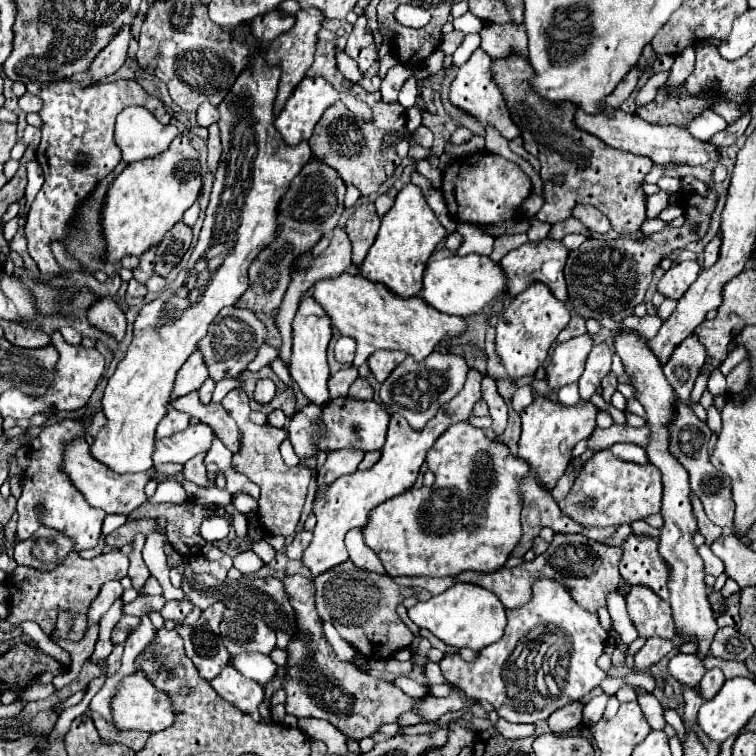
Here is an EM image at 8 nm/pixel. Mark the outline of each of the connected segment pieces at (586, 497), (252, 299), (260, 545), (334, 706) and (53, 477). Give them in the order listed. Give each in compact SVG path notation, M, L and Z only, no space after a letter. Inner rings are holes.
M604 449L582 465L582 471L576 477L570 493L558 505L564 515L584 527L620 527L622 523L632 523L658 513L662 491L664 487L656 467L620 461L610 449Z
M310 159L308 165L302 169L302 173L292 181L290 191L284 195L280 203L280 231L278 239L268 245L250 265L250 287L248 291L240 297L236 307L240 309L252 309L256 313L264 311L276 311L284 299L284 293L290 285L290 267L292 261L310 251L322 237L324 233L332 231L338 225L338 219L344 211L344 193L346 185L340 179L340 175L328 167L326 163L318 159Z
M258 541L258 543L254 543L254 545L252 545L252 551L258 553L260 559L262 559L264 563L270 563L270 561L276 557L276 549L274 549L272 545L268 545L266 541Z
M288 575L284 579L284 589L288 591L290 601L296 609L296 617L298 617L298 635L288 645L290 657L288 657L288 673L286 673L286 681L284 681L284 691L288 693L284 707L286 707L288 715L294 715L298 719L300 717L326 719L326 721L334 723L346 737L354 737L360 741L364 737L372 737L382 723L396 723L402 713L412 711L412 707L420 699L408 697L404 691L400 691L392 683L382 681L382 679L374 679L372 675L366 675L364 671L356 669L352 663L344 663L336 657L336 653L326 643L324 633L322 633L322 619L318 617L316 607L314 607L314 583L312 583L312 579L302 577L302 575Z
M104 411L94 413L90 419L62 419L62 421L50 421L50 425L30 443L30 467L24 473L24 485L22 495L18 499L18 525L16 535L18 539L28 539L38 531L40 525L62 529L66 535L70 535L76 541L76 551L92 549L98 543L98 535L102 529L102 521L106 513L102 509L96 509L84 501L84 495L74 487L72 479L62 471L62 459L64 459L64 447L78 439L78 437L96 437L100 427L106 425ZM44 505L42 517L38 519L36 507Z

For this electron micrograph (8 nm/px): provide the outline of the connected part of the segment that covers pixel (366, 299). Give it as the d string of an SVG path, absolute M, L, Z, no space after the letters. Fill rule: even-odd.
M340 273L338 277L332 279L322 279L316 281L310 289L308 295L320 303L320 307L326 311L330 317L332 325L346 337L354 337L358 343L356 349L356 359L352 368L345 368L331 376L328 381L328 388L332 399L347 397L350 385L358 378L358 367L366 363L366 359L378 351L378 349L400 349L406 351L408 355L414 355L416 361L426 359L434 347L446 337L460 335L466 329L466 323L462 317L452 317L436 311L434 307L428 307L420 297L410 297L410 299L400 299L400 295L392 295L388 287L382 283L372 283L364 279L362 275L350 275L350 273Z

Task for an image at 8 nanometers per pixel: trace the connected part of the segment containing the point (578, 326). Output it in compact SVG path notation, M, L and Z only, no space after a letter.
M574 315L572 321L568 323L568 327L558 335L558 341L568 341L572 337L578 337L578 335L584 335L586 333L586 321L580 317L580 315Z

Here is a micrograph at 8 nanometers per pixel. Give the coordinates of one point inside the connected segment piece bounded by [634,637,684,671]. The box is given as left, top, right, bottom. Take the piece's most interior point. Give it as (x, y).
(652, 652)

